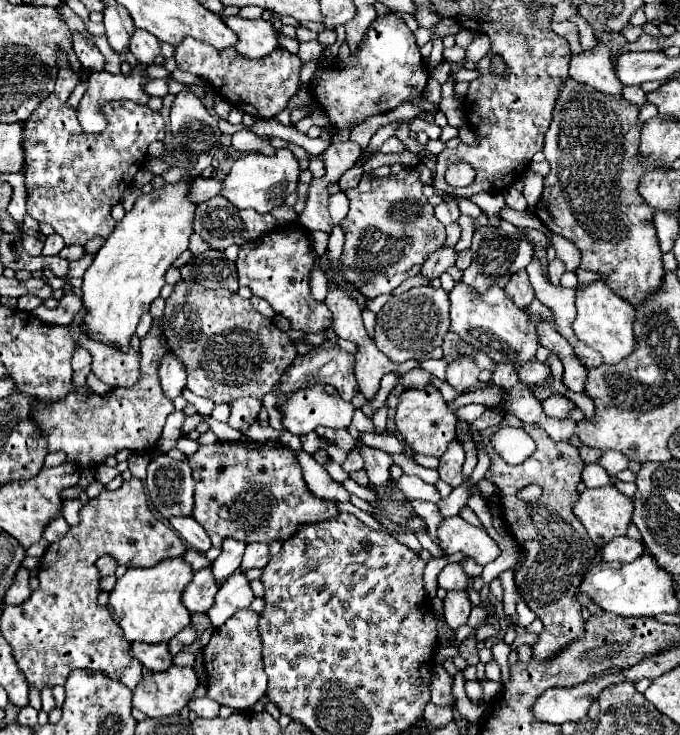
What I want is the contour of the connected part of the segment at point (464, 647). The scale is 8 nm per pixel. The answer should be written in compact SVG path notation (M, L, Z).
M474 636L466 638L462 644L460 644L460 656L468 662L468 664L478 664L478 650L476 650L476 640Z

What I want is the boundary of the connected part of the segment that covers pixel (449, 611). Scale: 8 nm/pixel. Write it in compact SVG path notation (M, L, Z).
M450 590L448 596L444 598L444 618L446 618L448 626L452 630L458 630L460 626L464 626L468 622L470 608L472 608L472 604L470 604L466 592Z

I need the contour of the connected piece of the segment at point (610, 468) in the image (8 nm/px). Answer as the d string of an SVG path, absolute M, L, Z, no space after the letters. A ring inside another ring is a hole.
M608 450L600 456L598 464L610 474L610 476L616 476L618 472L626 470L628 468L628 458L624 458L624 454L620 452L614 452L614 450Z

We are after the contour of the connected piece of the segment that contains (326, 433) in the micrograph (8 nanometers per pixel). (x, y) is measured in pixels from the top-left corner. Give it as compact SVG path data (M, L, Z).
M322 428L322 430L316 430L322 438L334 442L338 448L342 448L344 452L350 452L354 446L356 446L356 438L348 432L348 430L330 430L330 428Z

